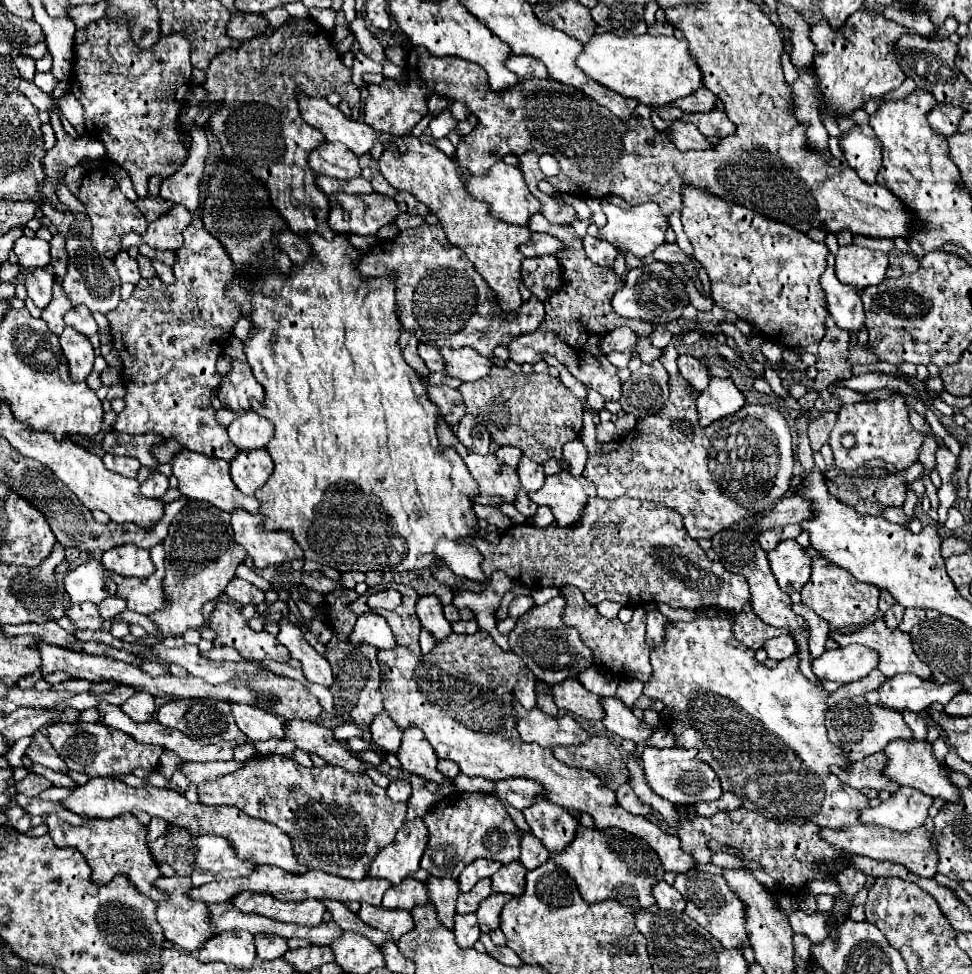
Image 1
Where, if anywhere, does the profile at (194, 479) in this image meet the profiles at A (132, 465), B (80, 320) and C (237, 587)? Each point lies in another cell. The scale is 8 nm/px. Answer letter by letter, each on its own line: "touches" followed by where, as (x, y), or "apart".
A: apart
B: apart
C: apart

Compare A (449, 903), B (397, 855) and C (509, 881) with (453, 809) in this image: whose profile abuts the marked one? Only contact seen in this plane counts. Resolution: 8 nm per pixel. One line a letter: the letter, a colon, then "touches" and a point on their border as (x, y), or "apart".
A: touches (444, 877)
B: touches (427, 841)
C: touches (509, 863)

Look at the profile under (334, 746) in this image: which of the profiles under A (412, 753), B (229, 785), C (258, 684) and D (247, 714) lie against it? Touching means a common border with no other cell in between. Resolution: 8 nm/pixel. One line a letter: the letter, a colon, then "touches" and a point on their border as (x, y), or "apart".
A: apart
B: touches (345, 769)
C: touches (304, 719)
D: touches (284, 728)

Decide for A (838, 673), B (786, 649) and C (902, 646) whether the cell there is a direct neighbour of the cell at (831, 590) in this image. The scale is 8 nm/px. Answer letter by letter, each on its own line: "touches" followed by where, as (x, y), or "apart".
A: apart
B: apart
C: touches (868, 622)

